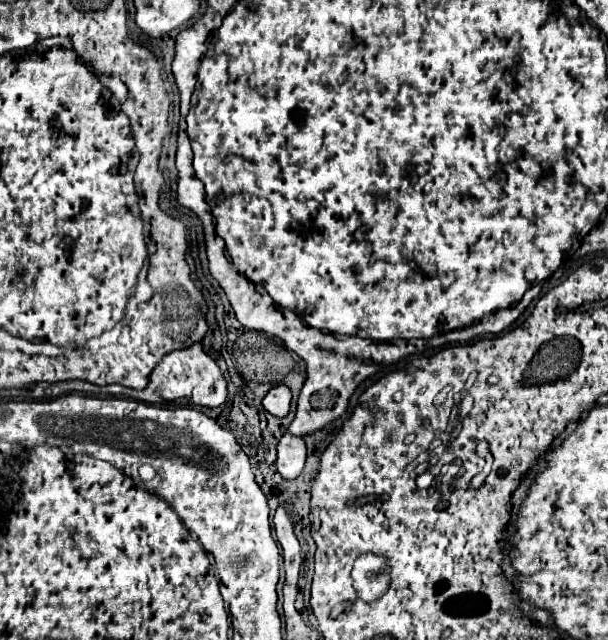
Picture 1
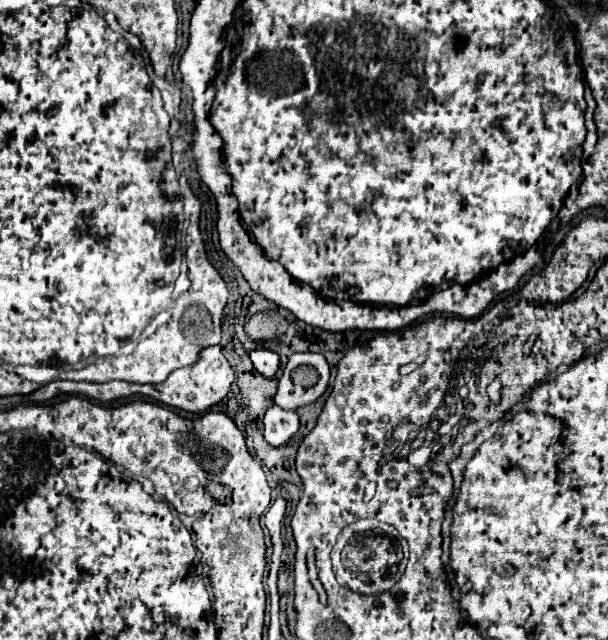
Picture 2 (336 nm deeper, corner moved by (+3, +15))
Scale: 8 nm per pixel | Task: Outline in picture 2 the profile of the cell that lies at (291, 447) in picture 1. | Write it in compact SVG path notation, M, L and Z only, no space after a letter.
M272 406L264 416L264 438L272 446L286 444L298 432L298 414L282 410L280 406Z

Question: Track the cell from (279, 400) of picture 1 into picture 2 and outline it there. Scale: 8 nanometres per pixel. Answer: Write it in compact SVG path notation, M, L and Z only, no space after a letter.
M256 348L250 352L250 360L254 364L254 368L266 376L266 378L272 378L278 370L278 364L280 364L280 358L276 352L272 350L266 350L266 348Z

